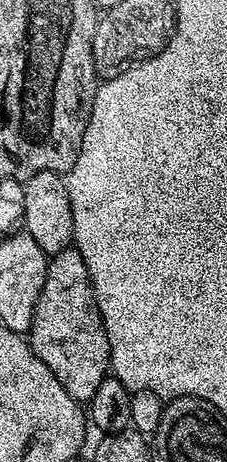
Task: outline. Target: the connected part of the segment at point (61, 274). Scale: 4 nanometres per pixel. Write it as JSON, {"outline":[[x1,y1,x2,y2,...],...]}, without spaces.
{"outline":[[74,245,49,258,46,281,36,302,32,328,26,333,26,338,42,365,58,377,58,385,62,385,62,389,66,389,76,403,88,404,98,385,109,378,106,329,96,304,86,261,82,261,82,253]]}

